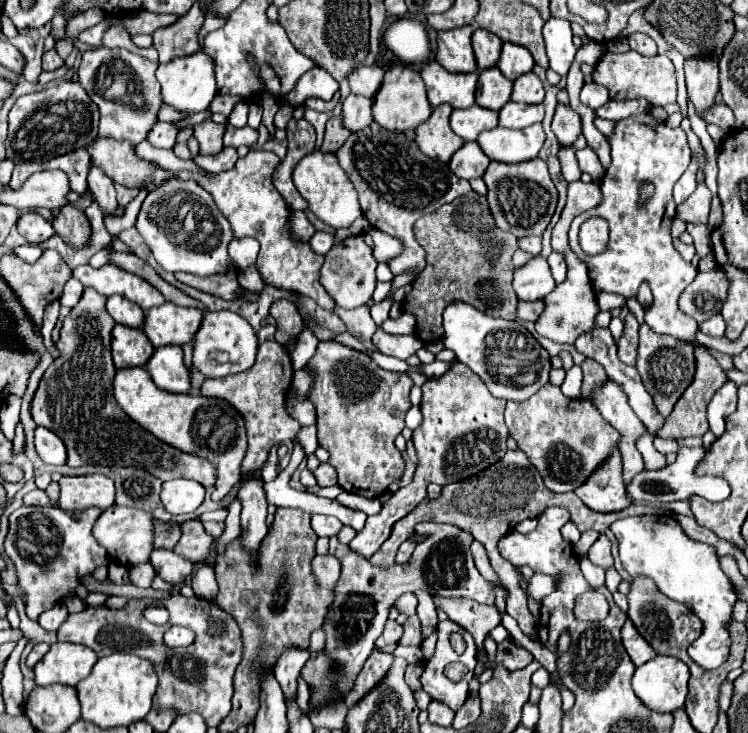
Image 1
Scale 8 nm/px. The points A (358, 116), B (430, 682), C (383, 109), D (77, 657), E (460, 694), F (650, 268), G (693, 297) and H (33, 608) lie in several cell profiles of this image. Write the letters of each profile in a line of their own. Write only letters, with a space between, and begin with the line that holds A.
A
B E
C
D
F
G
H

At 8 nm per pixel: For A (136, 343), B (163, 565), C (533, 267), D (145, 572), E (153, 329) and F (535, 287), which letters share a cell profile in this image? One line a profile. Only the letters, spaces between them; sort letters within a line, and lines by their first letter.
A
B
C F
D
E

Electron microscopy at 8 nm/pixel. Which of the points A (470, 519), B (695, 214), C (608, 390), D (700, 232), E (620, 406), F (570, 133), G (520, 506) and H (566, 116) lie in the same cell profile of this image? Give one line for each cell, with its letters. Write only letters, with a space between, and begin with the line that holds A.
A G
B
C E
D
F H

